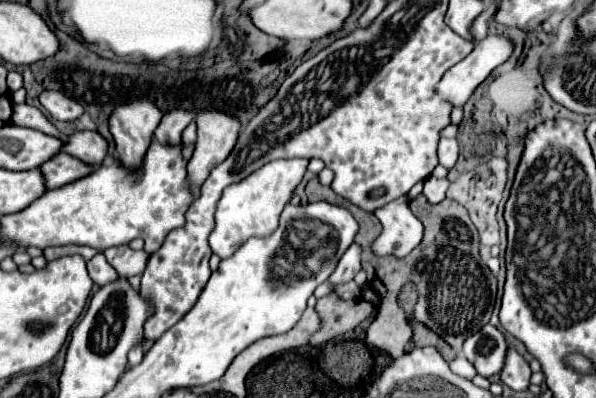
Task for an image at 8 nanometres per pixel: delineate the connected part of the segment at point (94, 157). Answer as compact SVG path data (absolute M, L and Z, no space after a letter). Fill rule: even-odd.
M75 131L65 139L61 151L91 167L97 167L107 155L107 141L97 131Z

